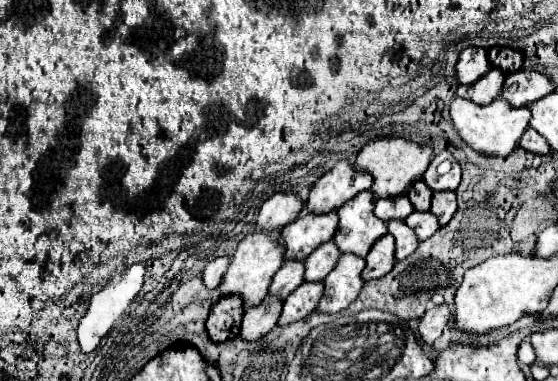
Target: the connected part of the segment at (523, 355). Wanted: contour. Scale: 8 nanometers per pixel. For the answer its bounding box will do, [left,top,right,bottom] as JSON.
[518,339,536,365]

